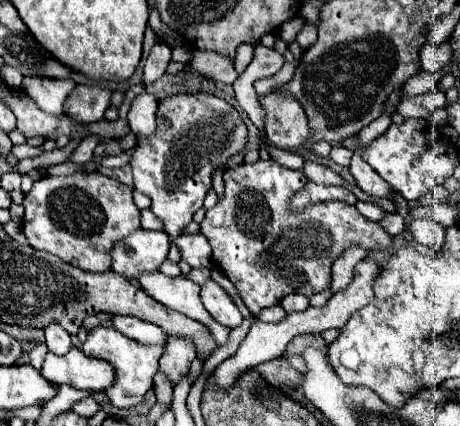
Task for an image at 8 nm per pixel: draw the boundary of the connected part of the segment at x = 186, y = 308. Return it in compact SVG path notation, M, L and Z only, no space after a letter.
M153 271L151 275L137 275L135 279L129 279L131 283L137 281L139 287L143 287L143 291L147 291L147 295L151 295L155 301L159 301L161 305L165 305L167 309L179 311L195 321L201 321L203 325L209 327L213 339L217 341L217 345L225 345L227 337L229 337L229 329L223 327L221 323L217 323L203 307L201 299L199 299L199 285L189 281L187 277L179 275L179 277L167 277L159 271Z

